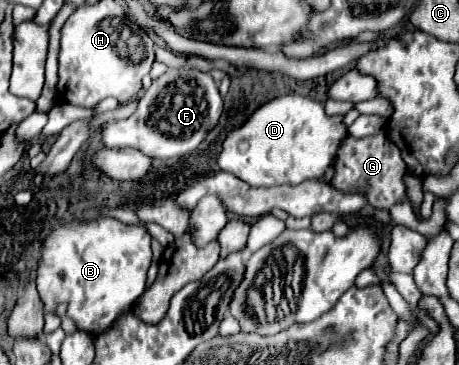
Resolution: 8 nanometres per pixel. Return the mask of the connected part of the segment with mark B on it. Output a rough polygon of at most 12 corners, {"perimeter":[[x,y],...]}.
{"perimeter":[[113,218],[43,242],[45,312],[105,332],[143,294],[151,234]]}

